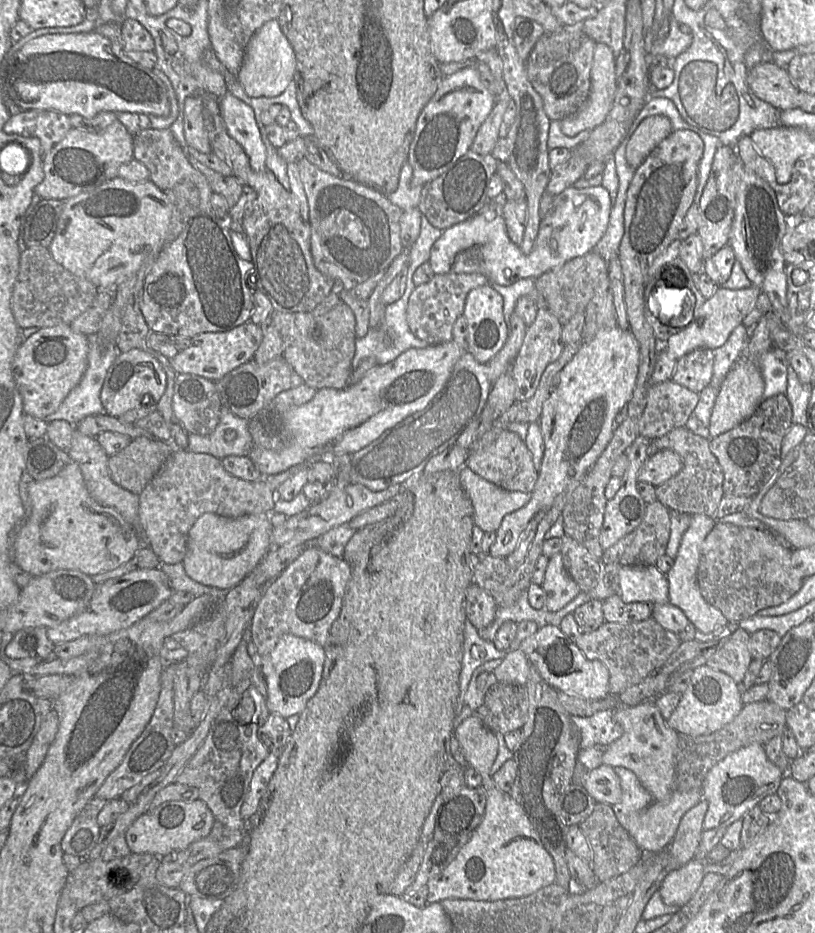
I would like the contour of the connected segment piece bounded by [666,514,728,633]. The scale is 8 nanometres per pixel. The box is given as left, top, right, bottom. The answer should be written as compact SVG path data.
M704 514L691 515L690 525L682 536L674 564L666 574L669 603L681 609L695 628L702 633L713 632L716 628L726 626L728 623L721 611L704 599L697 578L702 543L716 522L714 518Z

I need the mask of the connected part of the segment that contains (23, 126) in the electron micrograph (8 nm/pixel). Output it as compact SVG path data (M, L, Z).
M26 110L11 115L4 132L25 137L37 137L44 156L60 142L72 128L70 116L54 110Z

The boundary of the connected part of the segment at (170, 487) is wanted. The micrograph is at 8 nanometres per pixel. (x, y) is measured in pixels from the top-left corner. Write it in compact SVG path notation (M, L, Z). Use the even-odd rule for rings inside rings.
M173 448L173 452L158 473L139 494L140 537L144 540L145 545L152 549L161 563L181 563L187 552L188 532L202 514L214 513L231 518L256 514L270 515L274 512L275 501L275 491L270 489L265 478L255 482L242 480L229 474L221 460L210 454Z

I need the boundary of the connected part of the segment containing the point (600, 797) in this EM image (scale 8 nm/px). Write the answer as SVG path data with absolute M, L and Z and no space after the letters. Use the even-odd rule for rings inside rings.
M601 764L598 768L587 772L582 786L596 803L615 805L620 802L622 789L620 778L613 767Z

